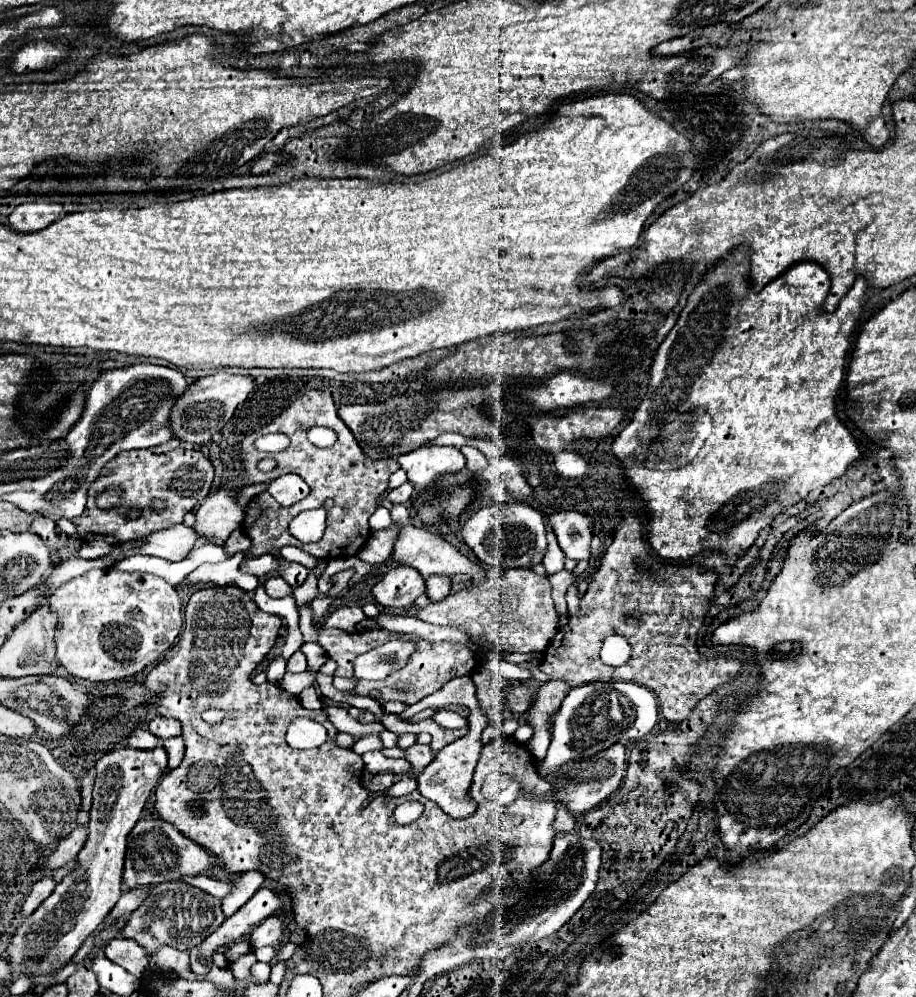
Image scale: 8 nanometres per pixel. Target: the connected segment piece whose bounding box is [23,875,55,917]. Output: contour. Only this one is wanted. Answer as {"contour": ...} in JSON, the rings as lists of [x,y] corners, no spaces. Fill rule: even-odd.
{"contour":[[[45,875],[43,879],[39,879],[35,885],[33,885],[33,891],[27,895],[25,903],[23,903],[23,917],[29,917],[55,889],[55,879],[53,875]]]}

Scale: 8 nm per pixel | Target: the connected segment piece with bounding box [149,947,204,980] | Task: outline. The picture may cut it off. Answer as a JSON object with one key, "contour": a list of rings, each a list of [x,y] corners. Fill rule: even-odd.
{"contour":[[[161,947],[157,953],[149,957],[151,971],[175,970],[183,979],[204,980],[191,973],[190,965],[189,951],[175,951],[171,947]]]}

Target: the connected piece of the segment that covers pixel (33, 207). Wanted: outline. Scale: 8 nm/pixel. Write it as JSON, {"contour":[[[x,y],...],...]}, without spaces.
{"contour":[[[35,199],[33,203],[23,203],[9,215],[9,227],[17,233],[35,233],[49,227],[59,219],[61,205],[49,203],[47,199]]]}

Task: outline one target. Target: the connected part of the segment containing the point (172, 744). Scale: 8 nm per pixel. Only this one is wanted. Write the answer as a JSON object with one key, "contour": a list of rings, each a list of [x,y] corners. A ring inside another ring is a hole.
{"contour":[[[183,737],[167,739],[167,741],[163,741],[163,747],[167,749],[167,755],[169,755],[169,769],[175,769],[175,767],[179,767],[179,763],[183,761],[183,753],[185,753]]]}

